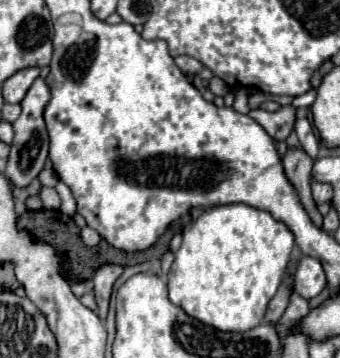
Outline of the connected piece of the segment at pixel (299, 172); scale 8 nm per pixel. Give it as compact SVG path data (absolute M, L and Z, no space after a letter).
M290 146L288 152L284 154L282 162L284 162L284 172L286 172L288 180L290 180L292 186L298 190L302 204L304 204L306 210L310 212L310 218L314 220L314 224L322 226L322 214L316 212L314 200L312 200L312 194L310 194L310 178L312 178L314 160L308 158L308 154L304 154L302 148Z

